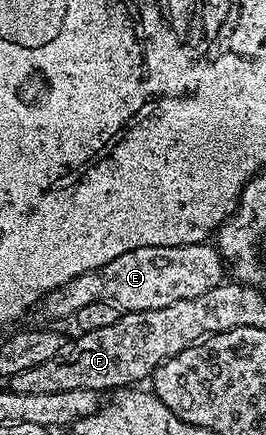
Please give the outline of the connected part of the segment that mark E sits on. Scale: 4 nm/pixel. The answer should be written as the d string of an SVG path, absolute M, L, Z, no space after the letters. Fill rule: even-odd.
M212 242L142 245L139 249L119 253L119 257L109 259L107 265L86 269L82 275L70 277L44 300L45 311L57 319L64 315L73 317L83 305L91 305L94 301L115 305L122 313L163 309L175 305L175 301L187 301L207 293L207 289L215 289L226 275L226 260Z

